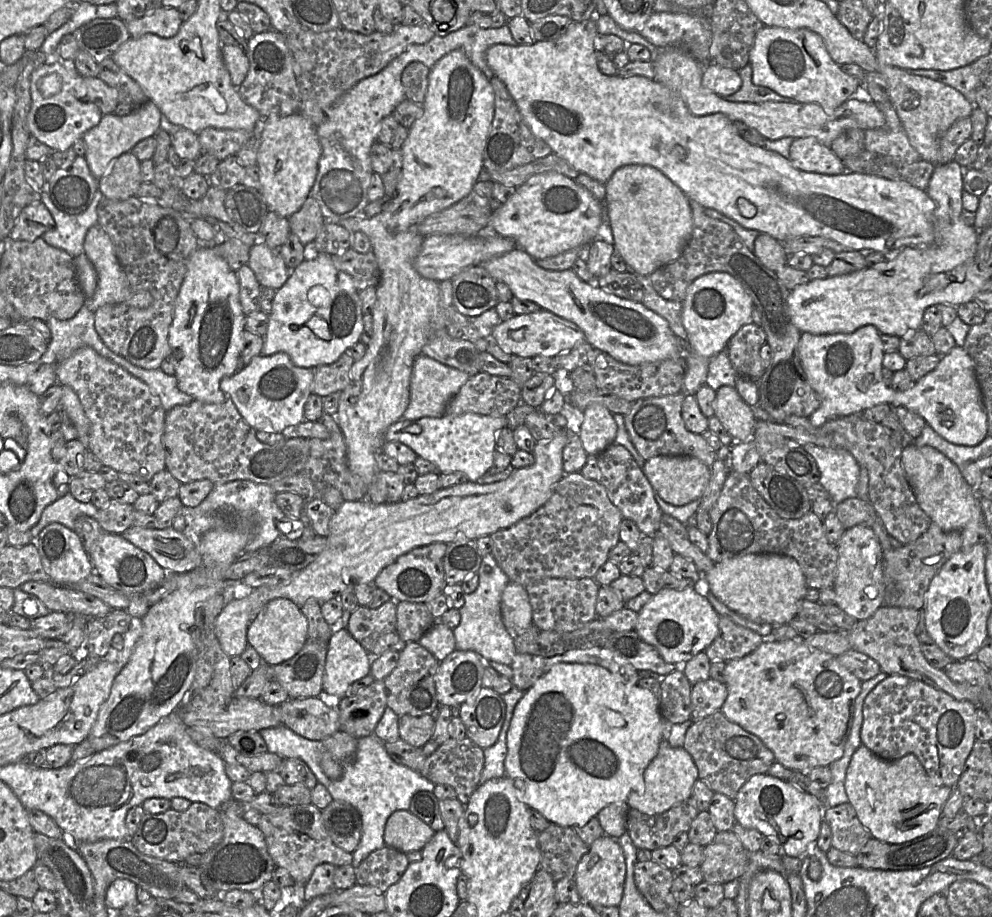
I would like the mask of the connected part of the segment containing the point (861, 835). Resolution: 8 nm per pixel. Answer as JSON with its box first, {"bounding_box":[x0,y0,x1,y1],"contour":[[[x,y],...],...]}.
{"bounding_box":[823,803,872,855],"contour":[[[850,803],[824,808],[823,816],[831,828],[831,845],[839,851],[857,855],[872,838]]]}

